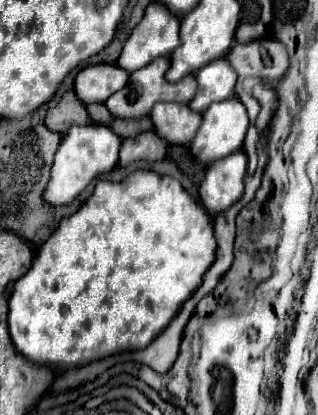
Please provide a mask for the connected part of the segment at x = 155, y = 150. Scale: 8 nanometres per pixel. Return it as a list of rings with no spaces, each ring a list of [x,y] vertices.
[[[154,130],[142,132],[134,138],[122,140],[120,166],[126,168],[134,160],[150,160],[150,162],[162,160],[166,156],[166,152],[168,152],[168,144],[164,140],[160,140]]]

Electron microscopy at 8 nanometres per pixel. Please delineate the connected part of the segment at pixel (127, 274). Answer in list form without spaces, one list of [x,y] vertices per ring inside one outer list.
[[[136,170],[120,184],[100,180],[94,188],[94,194],[82,204],[82,208],[70,218],[64,218],[64,222],[60,222],[60,226],[52,232],[52,236],[42,244],[28,274],[16,280],[14,292],[10,296],[10,312],[8,312],[8,330],[10,330],[12,344],[16,352],[26,360],[34,364],[46,364],[46,366],[56,366],[56,364],[84,366],[124,350],[142,350],[144,346],[148,346],[148,342],[152,342],[152,338],[156,338],[156,334],[160,334],[160,330],[164,330],[164,326],[168,326],[168,322],[180,310],[182,302],[200,286],[204,272],[214,262],[214,252],[216,252],[216,242],[214,242],[212,220],[208,212],[172,176],[158,176],[158,174],[148,176],[148,170]]]

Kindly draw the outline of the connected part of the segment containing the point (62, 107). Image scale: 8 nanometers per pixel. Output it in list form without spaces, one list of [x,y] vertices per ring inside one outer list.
[[[74,90],[64,92],[62,100],[54,108],[50,108],[44,118],[46,128],[58,134],[66,134],[72,124],[88,124],[88,122],[90,118],[86,106],[76,98]]]

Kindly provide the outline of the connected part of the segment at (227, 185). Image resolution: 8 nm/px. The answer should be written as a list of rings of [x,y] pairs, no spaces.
[[[242,150],[210,164],[200,184],[200,200],[210,214],[220,214],[240,200],[244,192],[246,166],[248,158]]]

